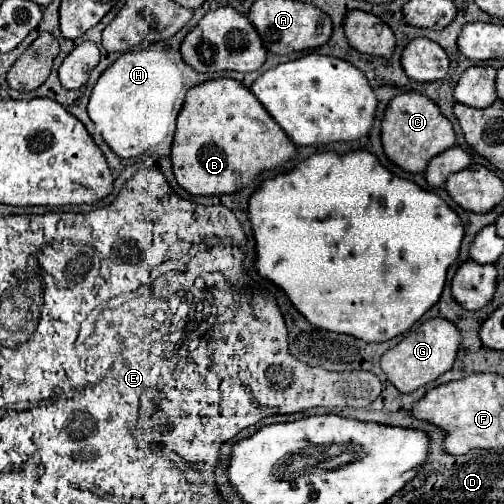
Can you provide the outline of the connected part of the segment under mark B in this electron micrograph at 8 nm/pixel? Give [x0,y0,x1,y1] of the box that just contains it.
[170,78,298,196]

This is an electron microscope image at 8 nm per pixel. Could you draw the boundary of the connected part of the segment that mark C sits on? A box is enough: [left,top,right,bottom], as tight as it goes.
[382,94,456,172]

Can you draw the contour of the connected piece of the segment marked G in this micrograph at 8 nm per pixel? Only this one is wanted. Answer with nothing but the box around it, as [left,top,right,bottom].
[380,318,462,392]

